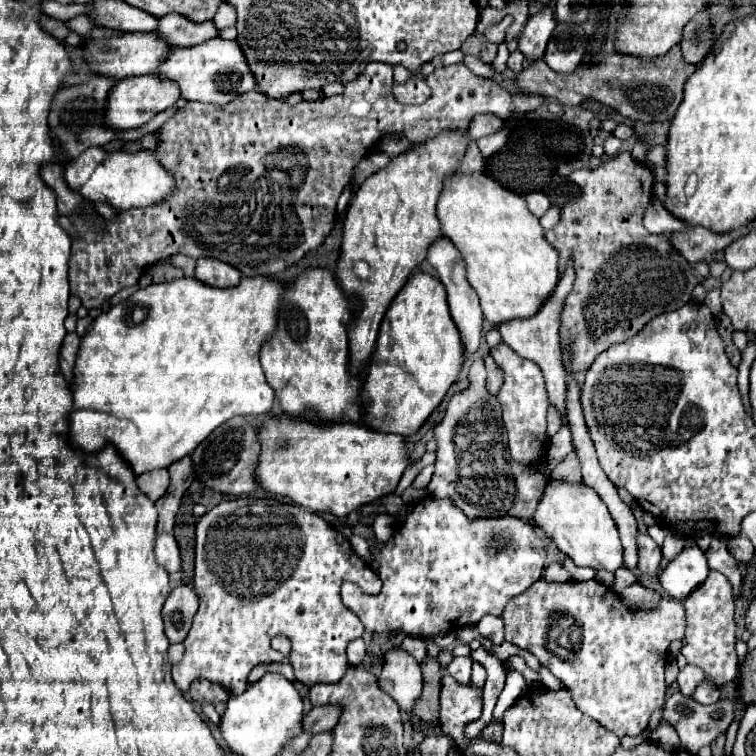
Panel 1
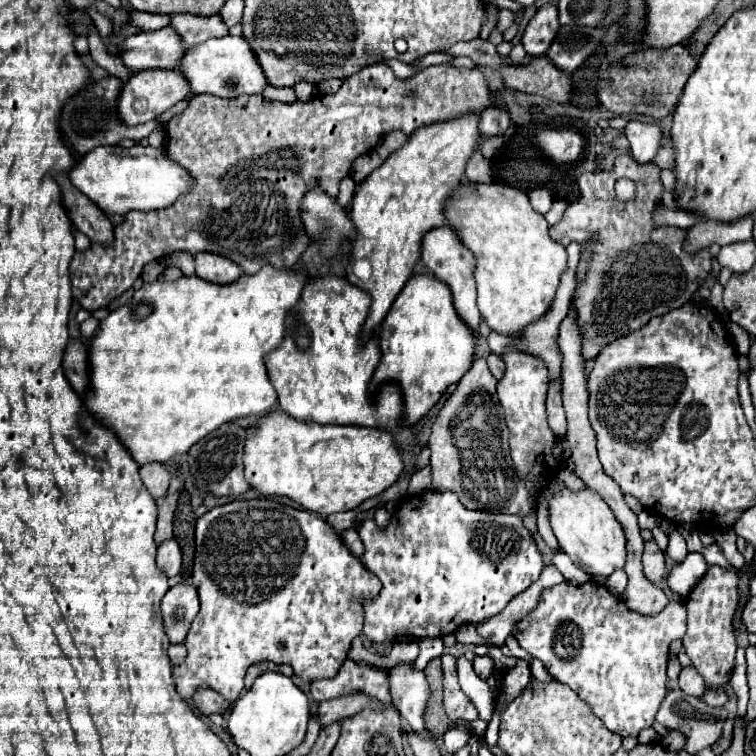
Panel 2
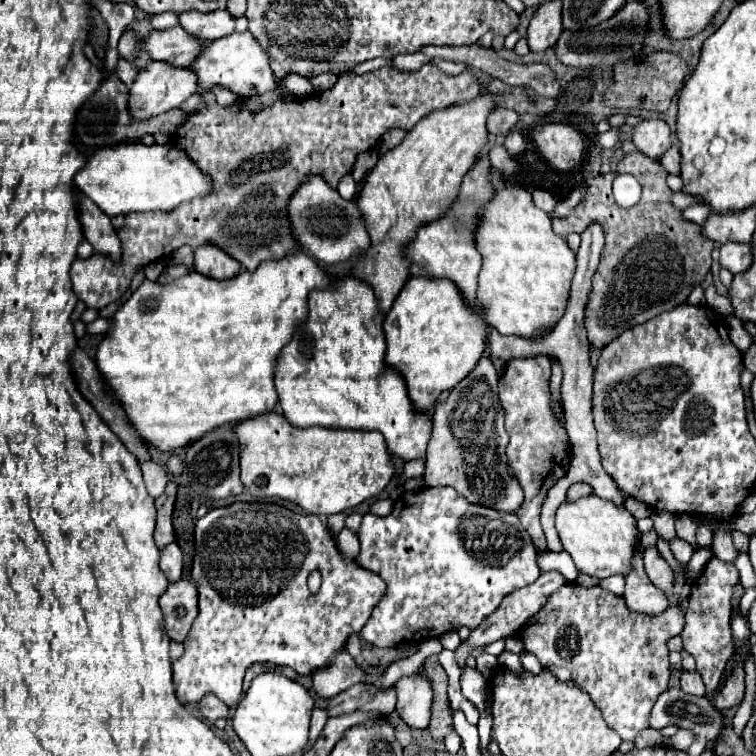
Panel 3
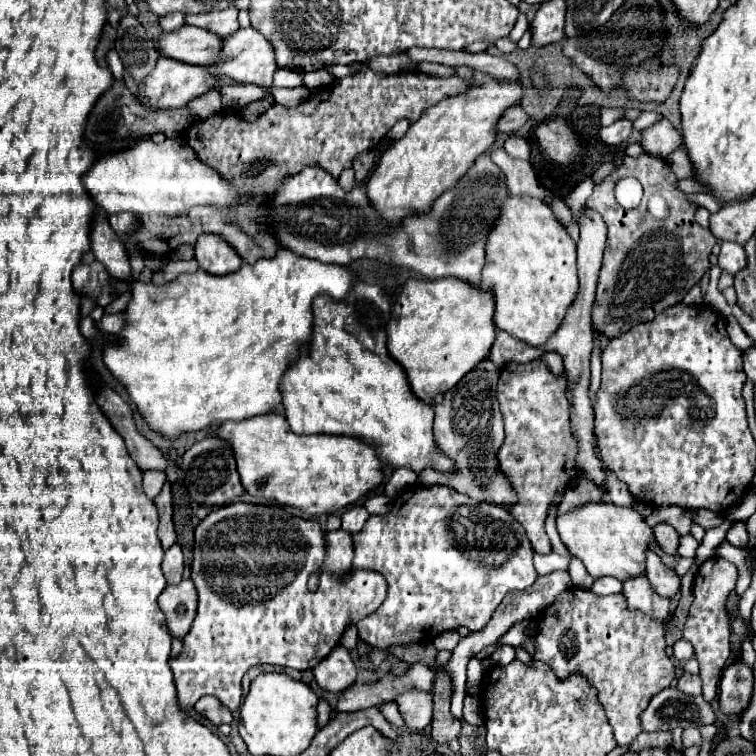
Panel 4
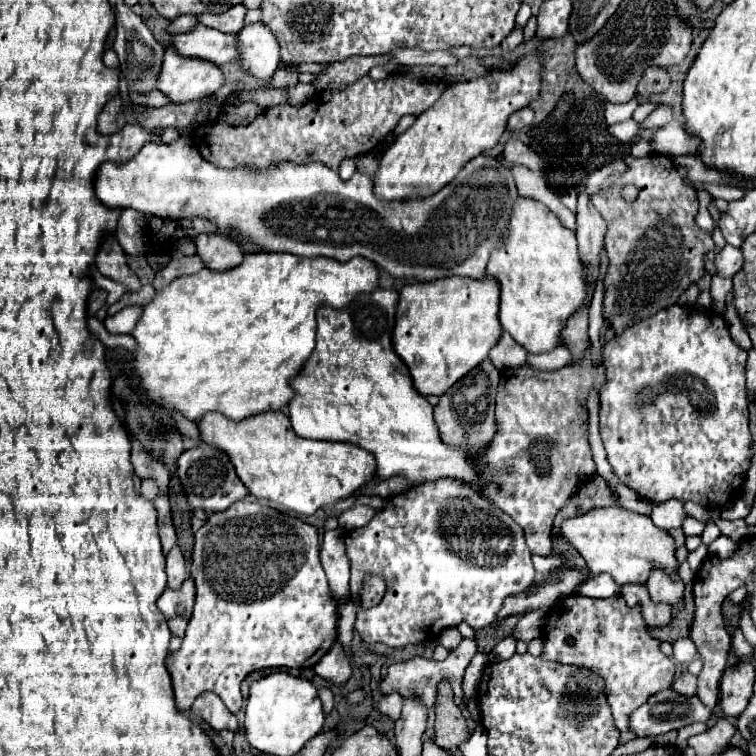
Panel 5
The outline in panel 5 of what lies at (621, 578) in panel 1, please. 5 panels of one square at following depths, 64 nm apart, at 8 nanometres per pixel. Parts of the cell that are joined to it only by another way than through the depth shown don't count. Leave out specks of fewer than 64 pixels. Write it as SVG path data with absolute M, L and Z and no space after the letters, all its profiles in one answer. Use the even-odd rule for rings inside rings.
M592 574L576 588L576 594L588 596L588 598L610 598L618 592L620 592L620 586L606 574L598 574L598 576Z

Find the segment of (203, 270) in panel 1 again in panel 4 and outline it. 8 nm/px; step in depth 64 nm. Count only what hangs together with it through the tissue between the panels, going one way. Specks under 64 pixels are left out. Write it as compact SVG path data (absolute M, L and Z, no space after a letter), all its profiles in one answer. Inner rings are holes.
M202 234L198 238L196 260L202 270L216 276L236 272L244 264L240 254L218 234Z

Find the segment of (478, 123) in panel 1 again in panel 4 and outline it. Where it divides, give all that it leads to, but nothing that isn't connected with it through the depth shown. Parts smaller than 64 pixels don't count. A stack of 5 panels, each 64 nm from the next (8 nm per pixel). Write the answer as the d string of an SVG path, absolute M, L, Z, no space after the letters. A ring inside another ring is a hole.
M516 106L516 108L508 108L504 112L504 116L498 122L498 132L508 132L514 134L518 128L522 128L528 122L528 114L524 108Z

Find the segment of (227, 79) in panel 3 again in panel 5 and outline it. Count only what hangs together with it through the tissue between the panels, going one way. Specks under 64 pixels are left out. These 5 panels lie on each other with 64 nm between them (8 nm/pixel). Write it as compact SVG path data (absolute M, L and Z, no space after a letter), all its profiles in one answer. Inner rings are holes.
M254 22L238 32L240 42L240 66L260 80L268 80L280 64L280 44L274 32L262 22Z

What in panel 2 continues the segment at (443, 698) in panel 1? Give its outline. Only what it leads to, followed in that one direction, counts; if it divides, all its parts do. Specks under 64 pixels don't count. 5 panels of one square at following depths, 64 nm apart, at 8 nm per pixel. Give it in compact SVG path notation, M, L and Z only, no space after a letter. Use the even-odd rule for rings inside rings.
M442 654L442 668L444 668L444 708L452 724L458 718L464 718L468 722L478 720L474 704L460 690L460 684L456 680L456 660L450 654ZM478 656L474 658L474 670L478 672L478 676L483 679L487 679L493 673L493 669L495 668L493 659L488 656Z

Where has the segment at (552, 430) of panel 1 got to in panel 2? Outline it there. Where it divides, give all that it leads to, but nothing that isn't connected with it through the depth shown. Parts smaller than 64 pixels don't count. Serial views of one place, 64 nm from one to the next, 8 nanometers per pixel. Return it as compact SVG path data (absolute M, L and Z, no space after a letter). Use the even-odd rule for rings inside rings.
M556 378L550 382L550 388L548 388L548 402L546 402L546 408L548 408L548 424L550 428L562 436L564 430L566 430L566 416L564 416L564 406L562 406L562 380Z

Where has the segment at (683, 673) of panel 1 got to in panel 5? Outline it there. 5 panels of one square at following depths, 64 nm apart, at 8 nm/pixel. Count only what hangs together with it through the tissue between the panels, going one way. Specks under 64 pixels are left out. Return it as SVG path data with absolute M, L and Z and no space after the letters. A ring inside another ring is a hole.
M682 674L682 676L678 676L674 682L672 682L672 686L670 686L674 692L678 692L678 694L686 694L686 696L690 696L690 694L696 694L696 676L692 676L692 674Z

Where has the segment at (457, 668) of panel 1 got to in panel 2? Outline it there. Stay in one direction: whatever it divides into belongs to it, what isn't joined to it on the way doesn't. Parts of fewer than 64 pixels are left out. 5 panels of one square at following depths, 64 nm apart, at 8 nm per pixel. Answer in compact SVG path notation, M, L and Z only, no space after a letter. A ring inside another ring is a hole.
M464 656L458 658L458 678L460 678L460 686L462 692L472 700L472 704L476 706L480 720L484 720L486 724L490 724L492 714L494 714L494 692L490 690L488 682L482 680L474 668L472 662L468 662Z

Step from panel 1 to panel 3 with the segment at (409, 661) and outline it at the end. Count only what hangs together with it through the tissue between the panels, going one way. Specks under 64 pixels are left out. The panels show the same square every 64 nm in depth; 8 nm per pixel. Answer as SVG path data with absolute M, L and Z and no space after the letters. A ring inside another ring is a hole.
M408 676L396 682L396 714L412 728L426 728L432 710L432 688L424 676Z

